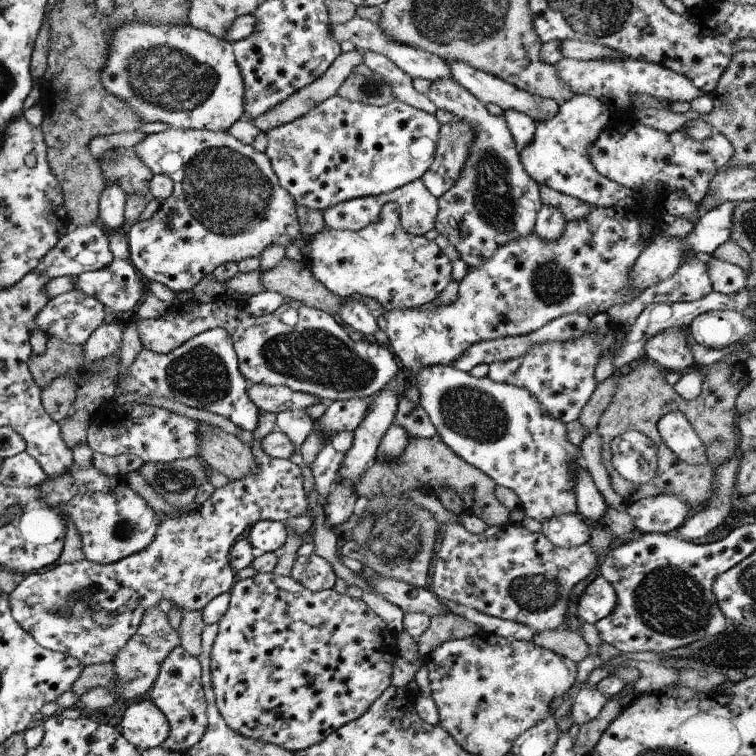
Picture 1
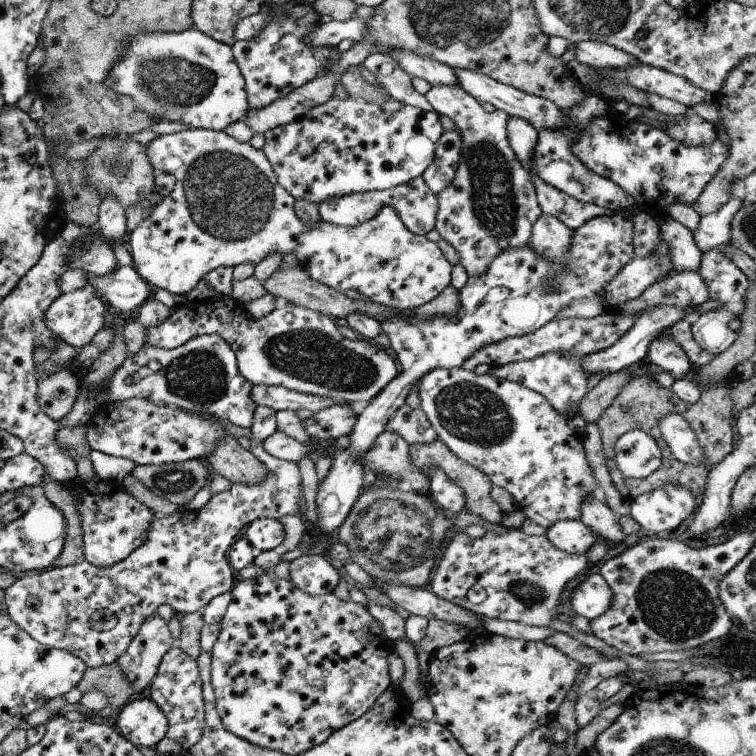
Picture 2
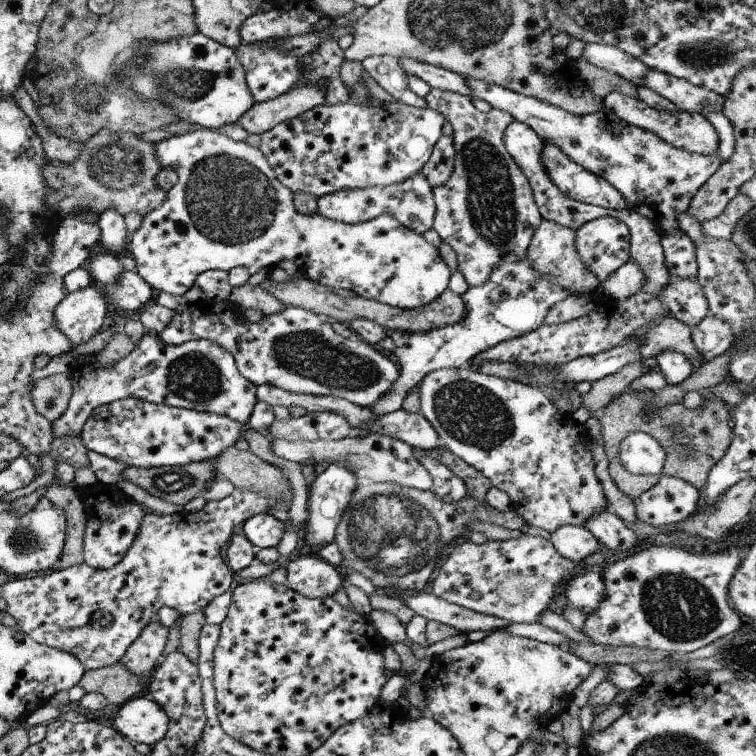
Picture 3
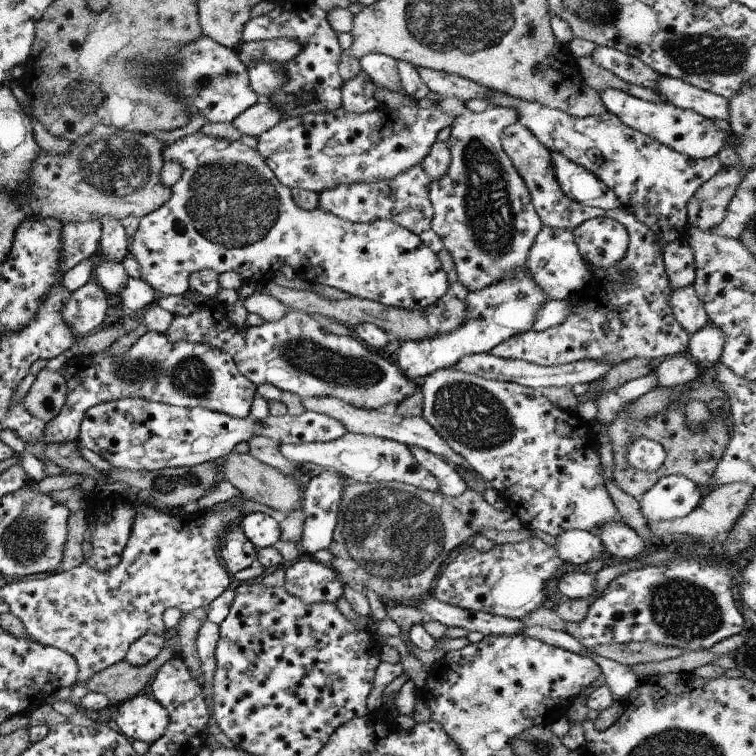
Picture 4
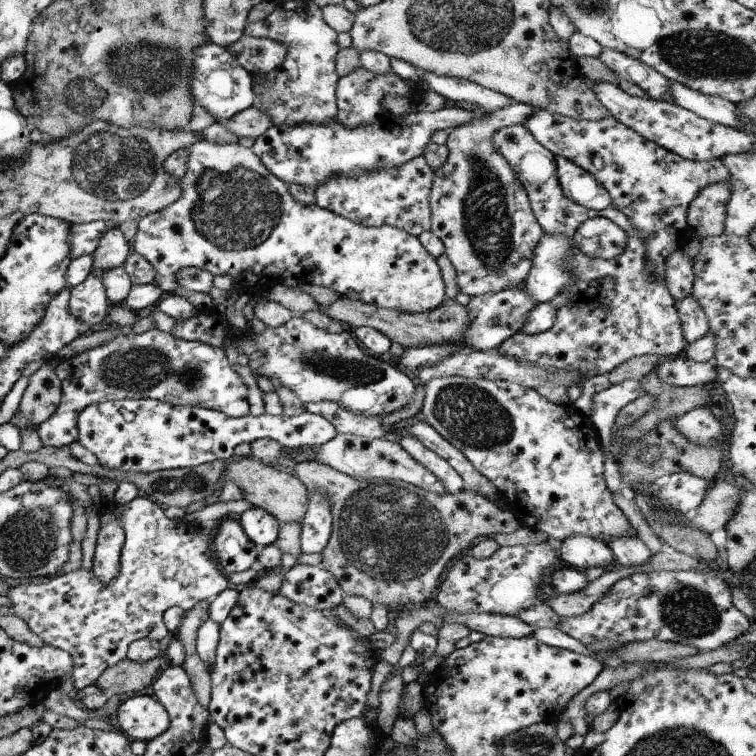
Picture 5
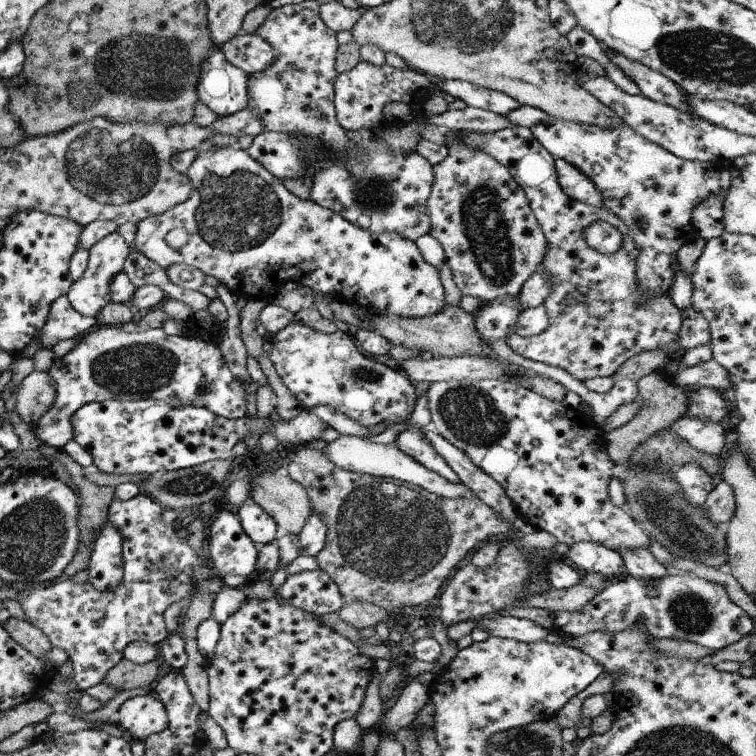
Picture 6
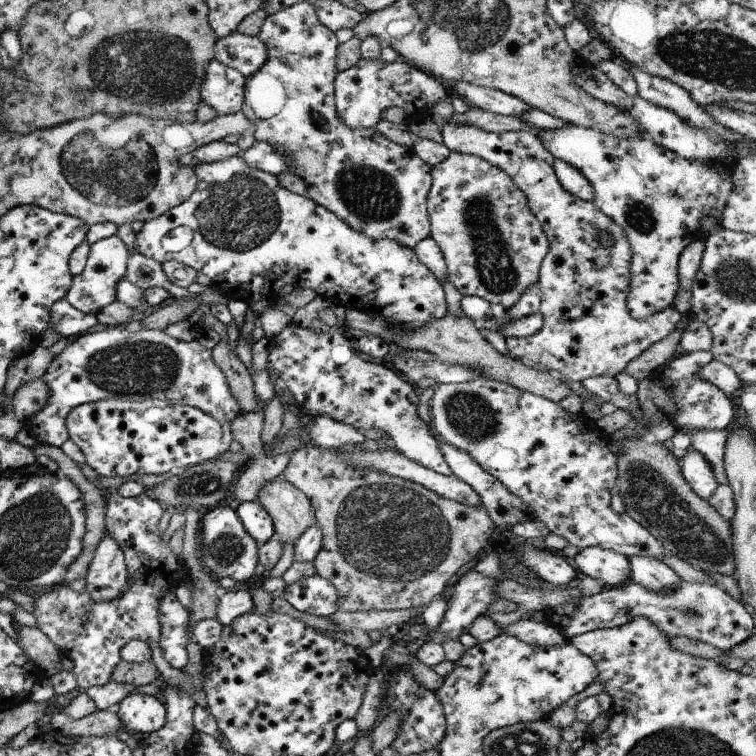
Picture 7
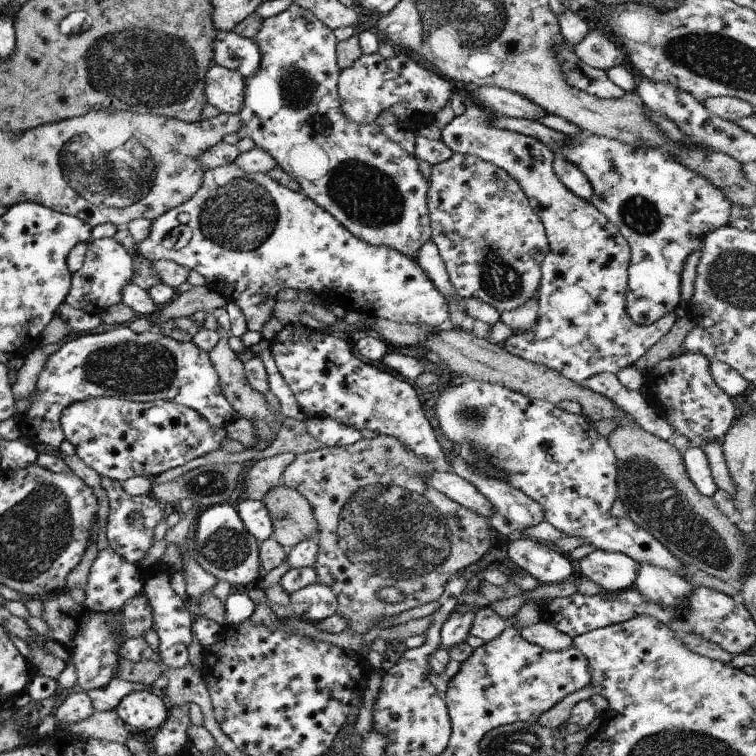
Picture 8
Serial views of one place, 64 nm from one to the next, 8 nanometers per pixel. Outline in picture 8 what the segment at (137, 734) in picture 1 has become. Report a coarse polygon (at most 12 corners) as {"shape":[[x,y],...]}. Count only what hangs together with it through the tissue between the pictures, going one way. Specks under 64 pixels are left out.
{"shape":[[129,692],[114,712],[135,731],[160,728],[167,719],[157,693]]}

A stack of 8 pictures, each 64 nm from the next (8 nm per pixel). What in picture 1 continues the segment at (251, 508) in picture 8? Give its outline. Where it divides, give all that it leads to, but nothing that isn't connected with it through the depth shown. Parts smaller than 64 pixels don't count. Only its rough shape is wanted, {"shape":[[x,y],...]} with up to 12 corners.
{"shape":[[262,520],[250,526],[246,539],[266,553],[287,538],[282,522]]}

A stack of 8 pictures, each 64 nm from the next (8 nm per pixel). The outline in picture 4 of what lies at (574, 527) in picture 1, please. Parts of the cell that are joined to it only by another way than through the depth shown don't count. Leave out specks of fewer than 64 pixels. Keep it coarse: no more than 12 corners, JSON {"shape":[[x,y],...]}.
{"shape":[[577,529],[555,537],[553,547],[573,566],[599,557],[599,537]]}

